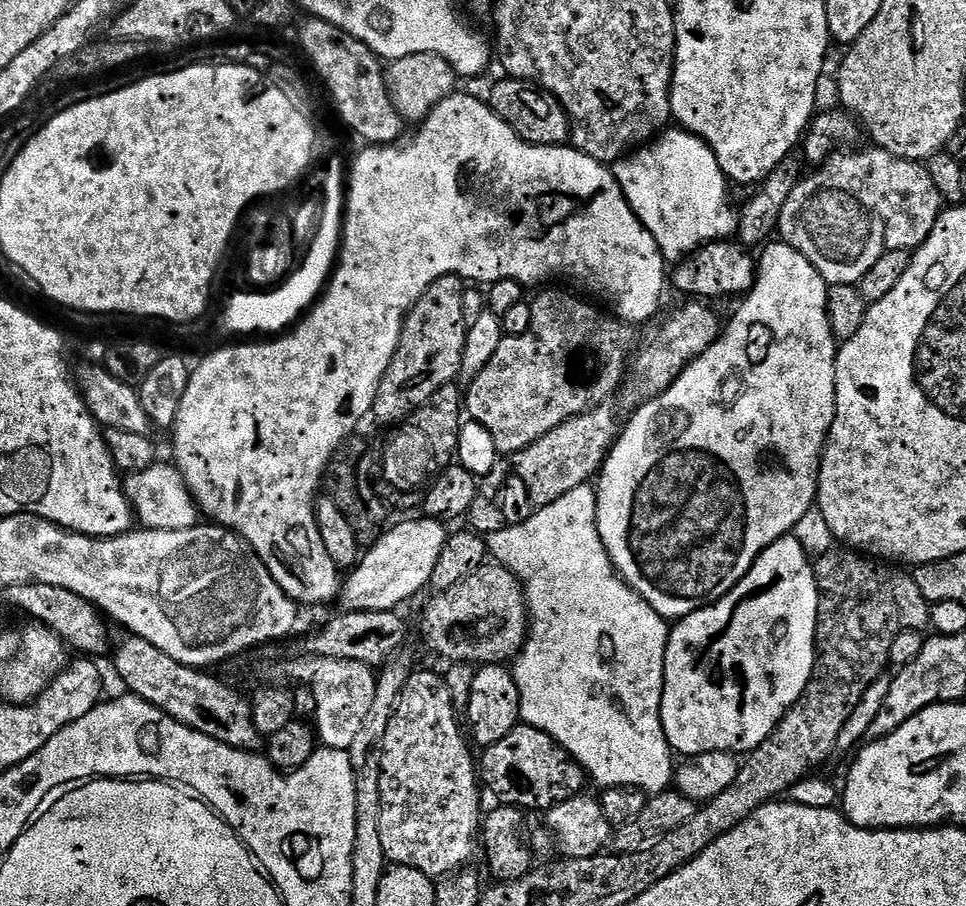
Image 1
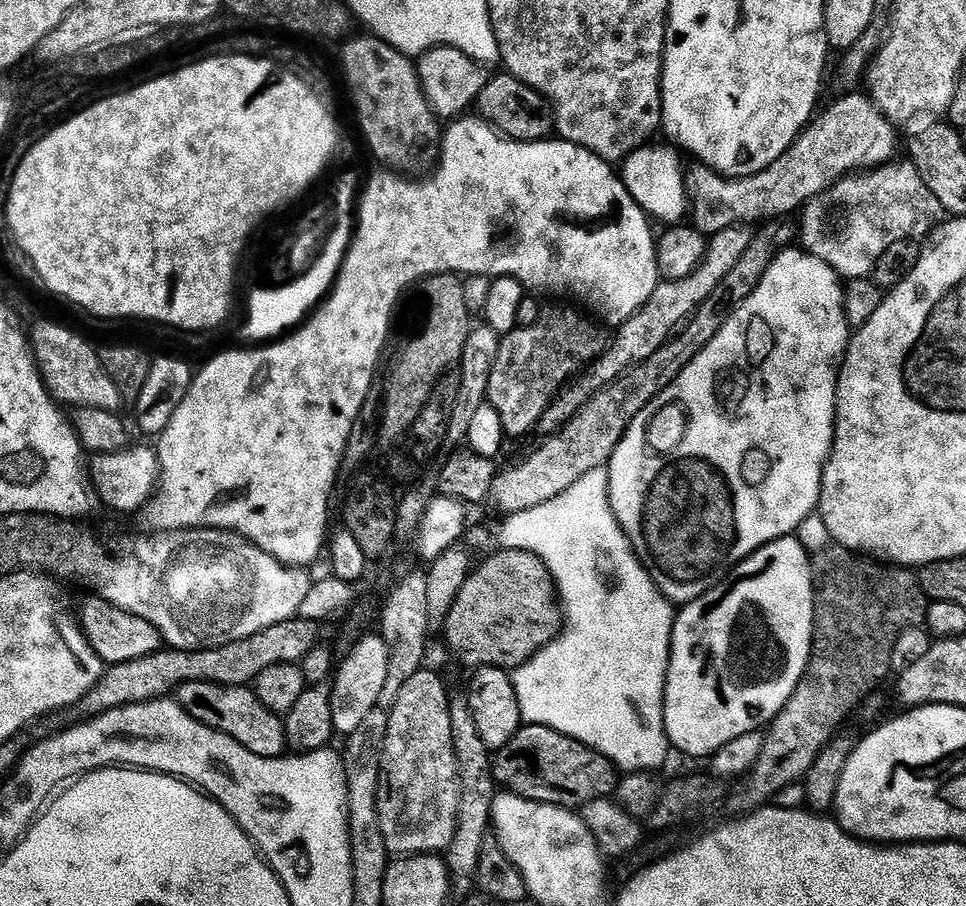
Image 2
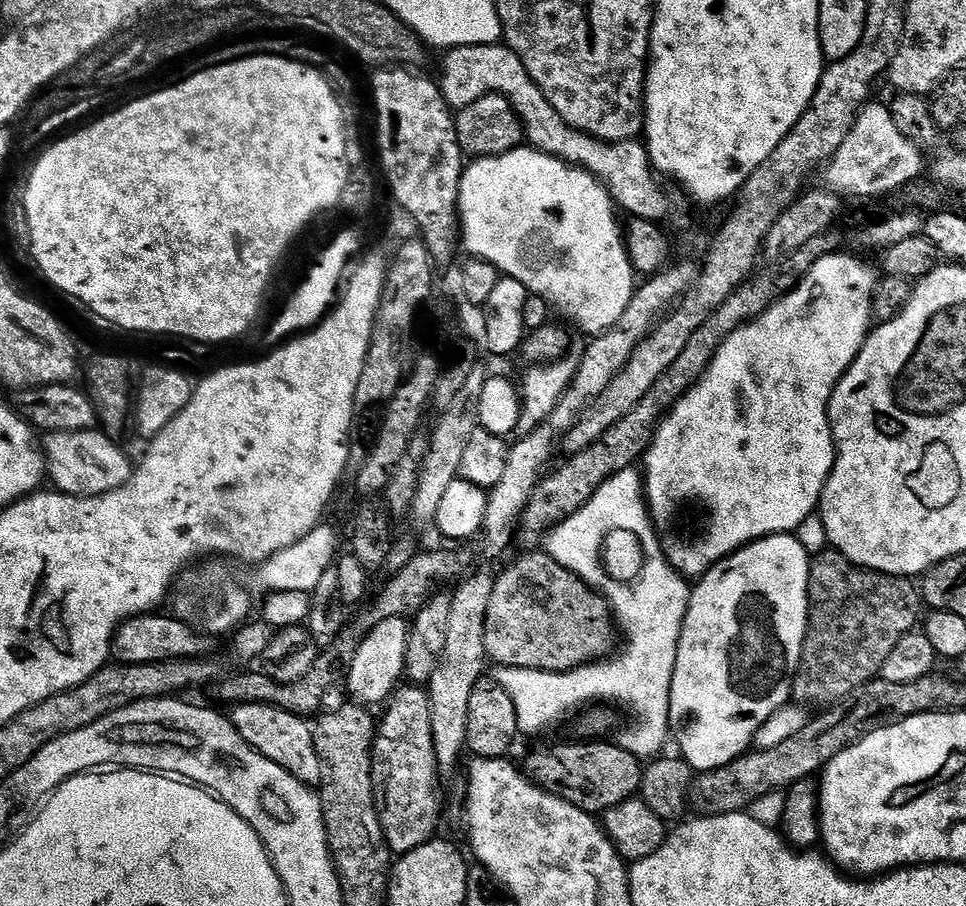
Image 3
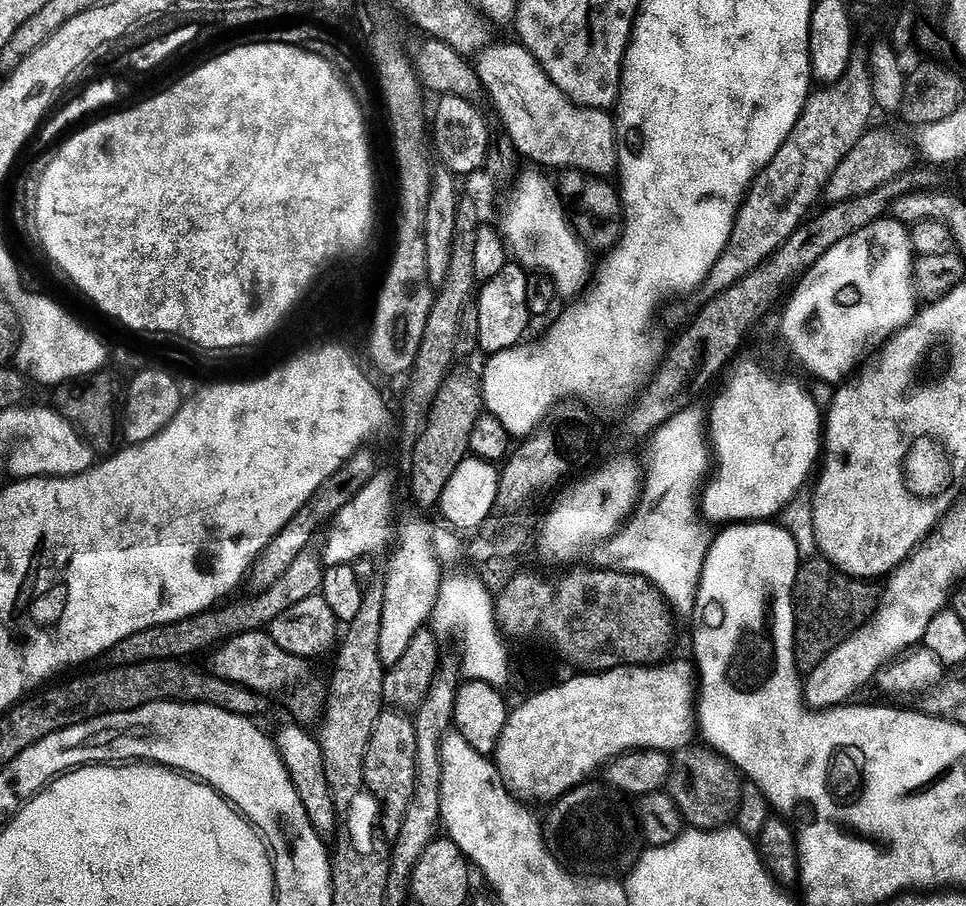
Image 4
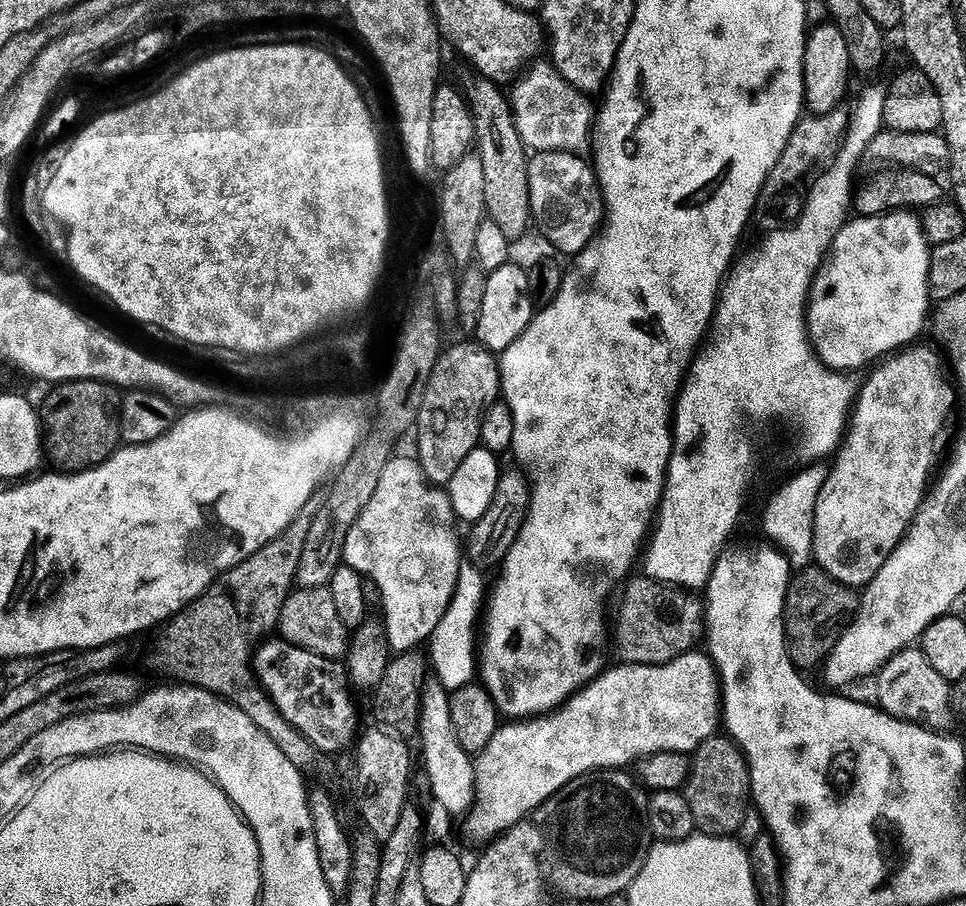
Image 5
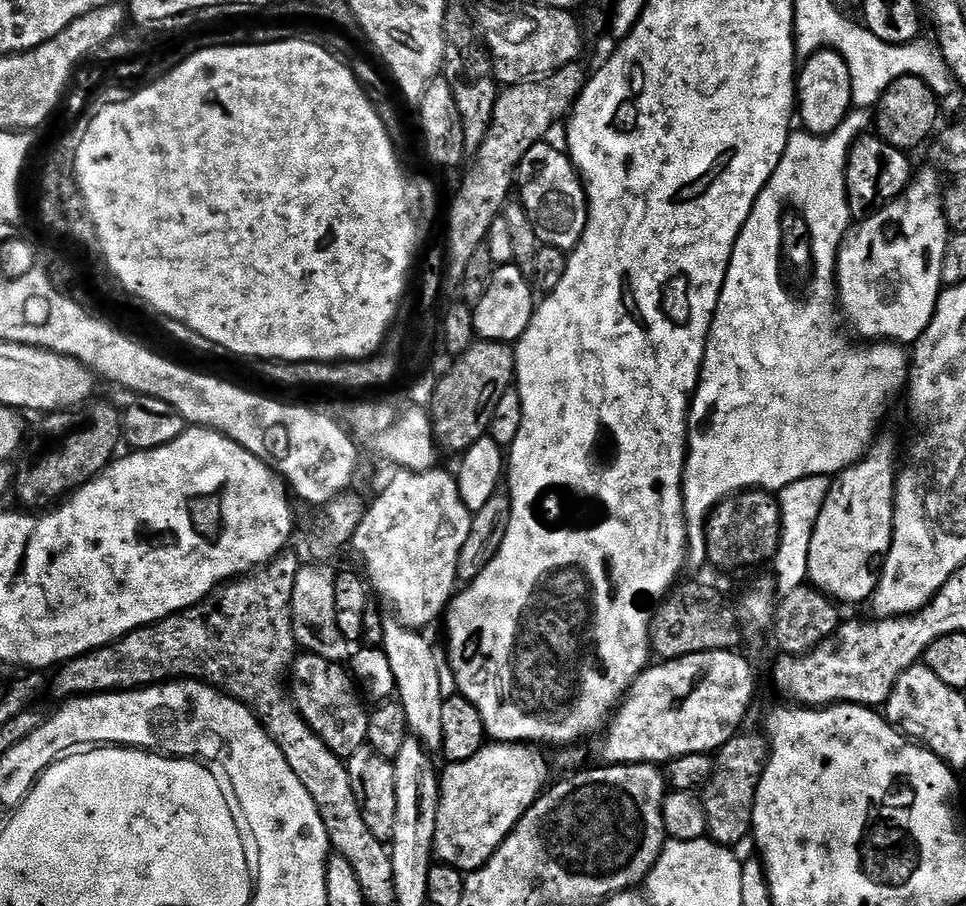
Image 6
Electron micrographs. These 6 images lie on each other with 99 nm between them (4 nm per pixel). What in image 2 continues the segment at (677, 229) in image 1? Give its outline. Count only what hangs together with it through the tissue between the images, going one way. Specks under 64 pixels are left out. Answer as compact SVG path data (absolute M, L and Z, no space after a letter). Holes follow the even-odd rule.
M649 143L629 154L622 164L622 179L628 193L636 202L642 202L640 208L648 213L653 221L661 220L664 224L672 224L668 226L676 226L681 223L679 220L683 218L684 211L688 212L690 208L690 192L685 185L686 165L680 161L681 153L675 147L667 143L656 143Z

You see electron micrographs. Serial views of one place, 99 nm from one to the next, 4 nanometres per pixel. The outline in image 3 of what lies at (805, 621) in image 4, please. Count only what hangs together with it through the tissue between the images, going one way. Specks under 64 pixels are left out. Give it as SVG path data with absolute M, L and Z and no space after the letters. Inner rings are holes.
M835 550L817 555L811 566L808 633L794 676L794 696L797 701L809 705L831 706L852 693L851 683L840 683L850 679L855 672L856 684L865 684L867 680L879 677L882 662L890 658L890 650L894 650L907 632L917 627L921 619L922 597L919 587L909 577L859 568Z

